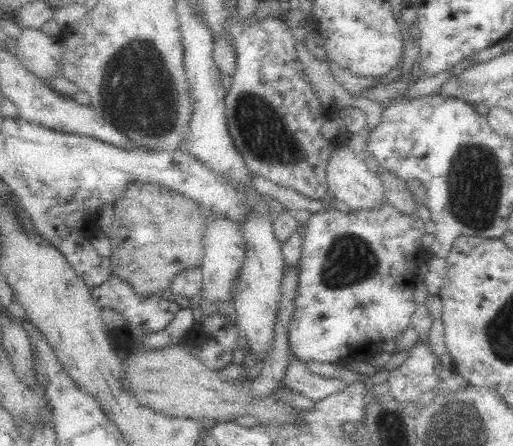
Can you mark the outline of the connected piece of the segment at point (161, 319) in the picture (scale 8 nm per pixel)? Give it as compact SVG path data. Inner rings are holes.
M111 275L103 285L91 289L93 300L100 308L119 311L131 327L141 326L145 333L164 330L180 310L180 306L160 295L141 297L120 277Z

